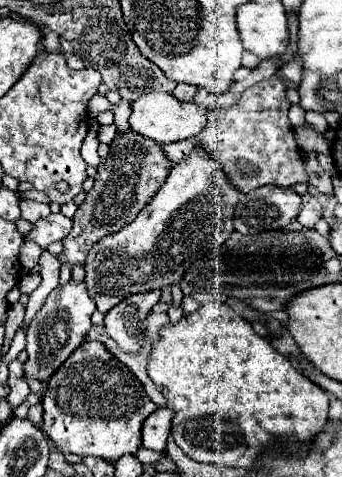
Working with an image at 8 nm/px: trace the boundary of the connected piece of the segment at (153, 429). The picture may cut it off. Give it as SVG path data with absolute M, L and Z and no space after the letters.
M157 409L153 415L149 415L143 423L143 447L151 451L165 451L167 435L171 431L171 419L171 409Z

